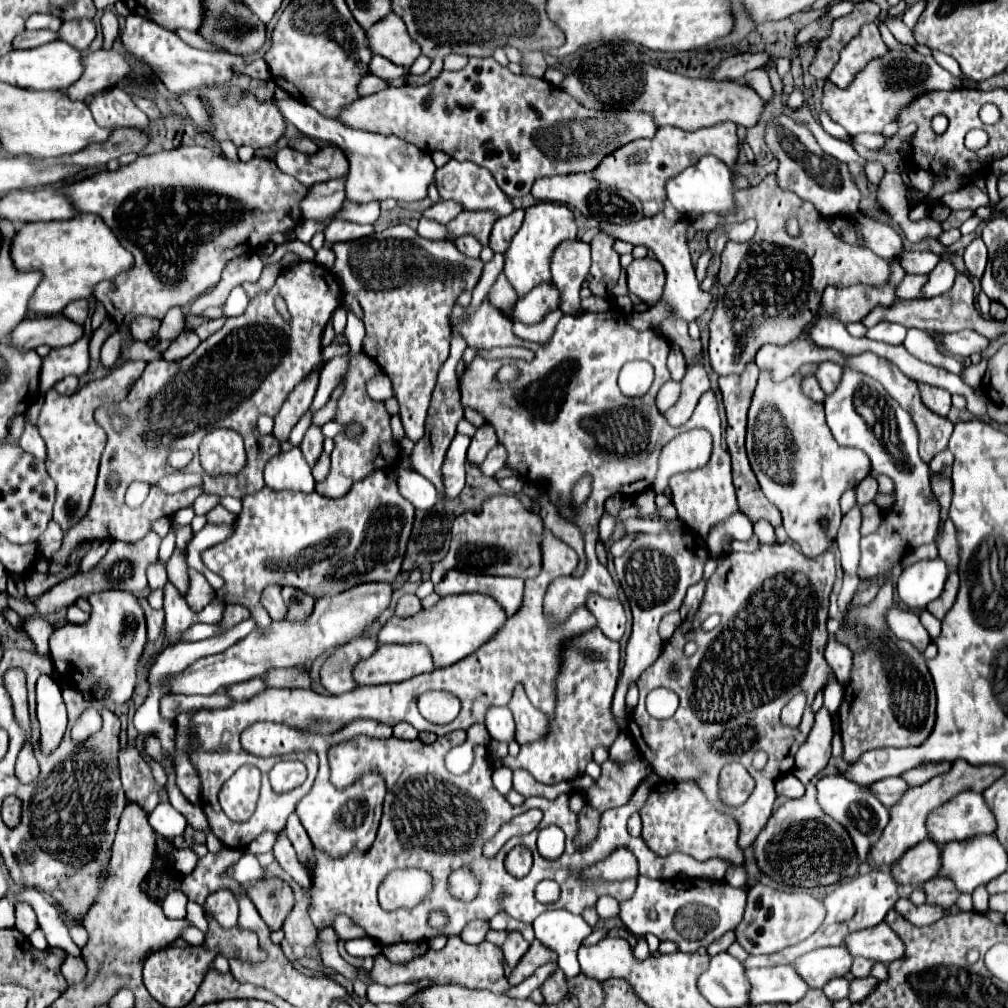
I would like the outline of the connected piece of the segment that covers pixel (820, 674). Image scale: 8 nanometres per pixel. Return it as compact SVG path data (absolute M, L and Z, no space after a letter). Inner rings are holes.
M760 544L756 552L732 552L716 556L718 568L710 576L706 584L706 594L702 598L702 604L698 608L698 614L692 624L682 624L670 640L666 640L662 654L658 660L638 678L640 688L640 702L634 708L634 714L630 716L628 730L636 742L636 750L648 760L652 766L652 772L658 774L662 780L698 780L712 804L738 820L740 824L740 848L750 846L756 840L756 834L764 828L772 814L772 806L776 800L774 782L794 766L794 756L800 750L800 746L808 740L808 734L814 726L814 712L810 708L814 696L818 690L824 688L828 680L830 666L824 660L824 650L828 642L828 596L832 592L834 580L836 580L836 562L834 554L826 550L824 554L816 558L806 558L802 552L794 550L792 544ZM718 612L722 616L722 622L710 630L702 632L700 624L708 618L708 614ZM694 640L698 644L698 652L690 658L684 658L682 648L686 642ZM678 666L678 674L672 672L672 668ZM666 686L672 688L680 696L680 708L670 720L654 720L650 714L646 714L646 694L656 688ZM798 692L806 694L806 710L802 716L802 724L796 730L782 730L780 726L780 710L790 702L792 696ZM758 750L764 750L768 754L768 762L762 770L752 766L752 758ZM690 756L696 756L700 764L692 764ZM730 762L740 762L746 770L750 770L752 778L756 780L756 788L750 794L750 798L730 808L718 798L718 776L722 766ZM702 770L708 770L706 776L702 776Z

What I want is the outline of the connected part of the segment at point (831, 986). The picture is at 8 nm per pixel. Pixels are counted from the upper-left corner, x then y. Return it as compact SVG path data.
M836 978L836 980L830 980L826 986L824 986L824 994L834 1002L834 1000L842 1000L842 998L848 998L850 994L850 982L846 978Z

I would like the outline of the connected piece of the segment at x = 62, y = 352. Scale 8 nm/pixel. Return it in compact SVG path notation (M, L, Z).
M82 336L78 342L64 346L64 348L52 348L50 354L42 362L40 372L40 388L42 394L50 390L56 380L62 380L64 376L84 376L88 372L88 342L90 336Z

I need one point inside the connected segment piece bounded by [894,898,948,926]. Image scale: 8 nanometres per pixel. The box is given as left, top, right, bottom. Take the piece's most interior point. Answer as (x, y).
(924, 915)

